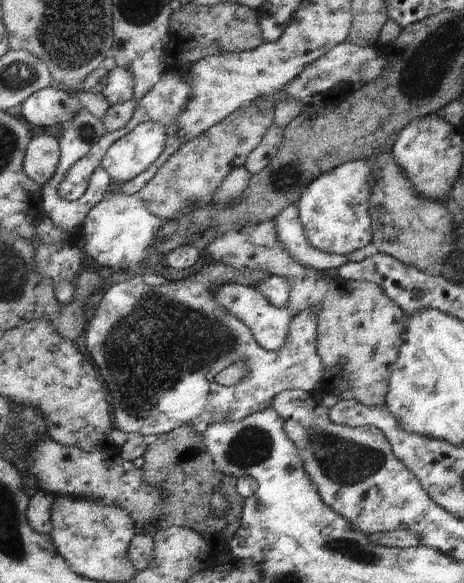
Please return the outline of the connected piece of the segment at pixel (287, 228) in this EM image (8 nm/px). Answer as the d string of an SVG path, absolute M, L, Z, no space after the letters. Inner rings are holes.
M296 204L288 207L274 221L280 242L286 247L292 258L301 265L320 273L342 268L350 262L347 256L328 254L310 244Z

